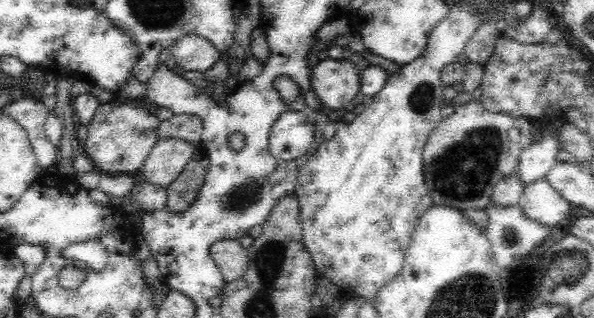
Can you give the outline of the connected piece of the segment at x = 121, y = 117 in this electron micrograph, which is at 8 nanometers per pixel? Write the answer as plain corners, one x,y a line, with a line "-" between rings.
133,101
103,103
95,111
91,123
87,123
87,147
83,147
83,153
101,175
135,173
147,163
151,151
161,141
157,135
161,123
163,121
157,115
137,107
137,103

